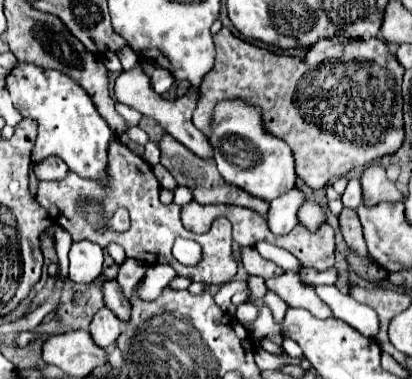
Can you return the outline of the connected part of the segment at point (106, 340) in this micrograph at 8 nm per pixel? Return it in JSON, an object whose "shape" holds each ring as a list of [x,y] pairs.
{"shape":[[[102,308],[96,312],[90,324],[90,336],[100,348],[112,346],[120,336],[120,320],[114,316],[110,308]]]}

